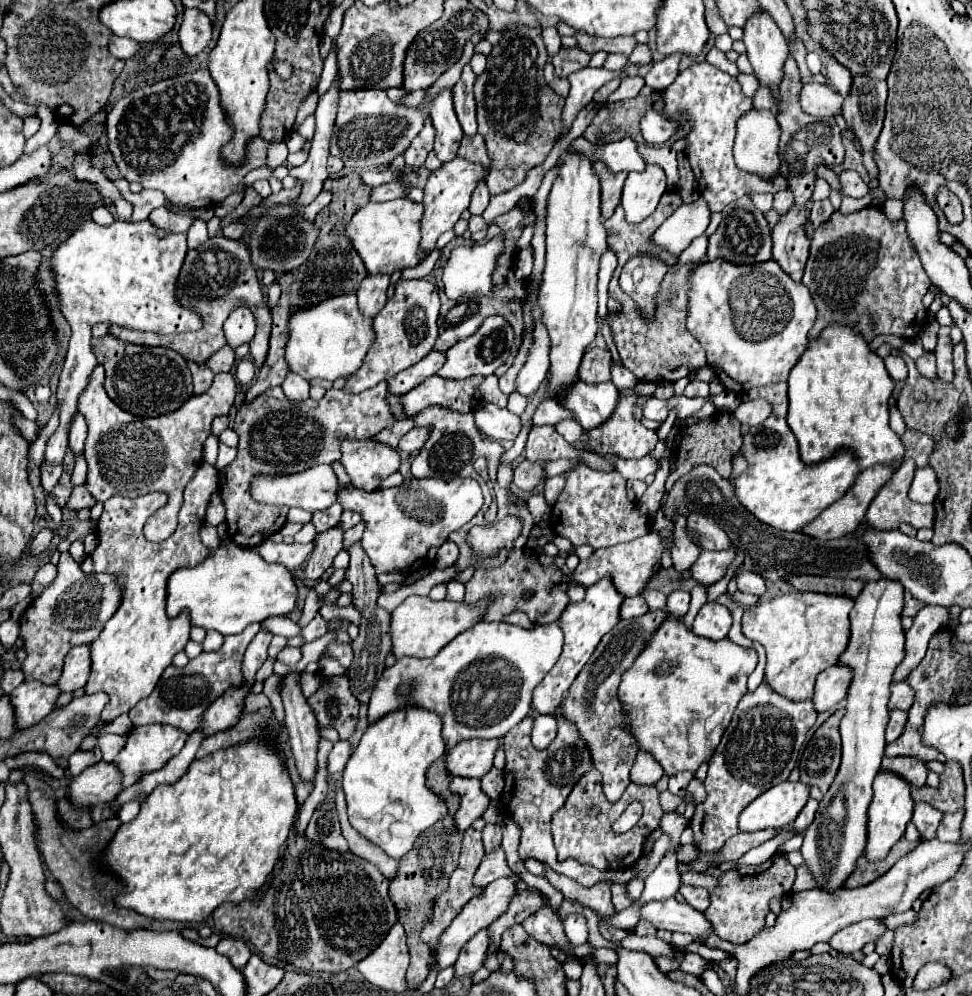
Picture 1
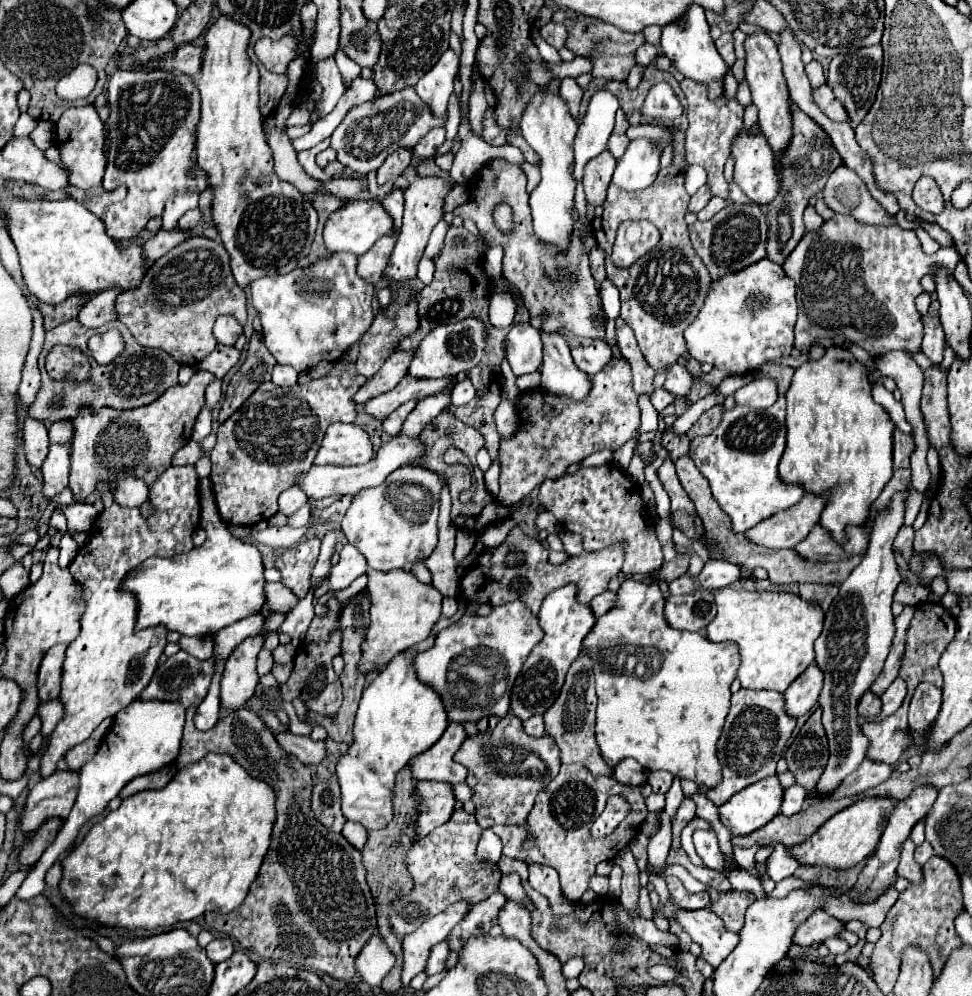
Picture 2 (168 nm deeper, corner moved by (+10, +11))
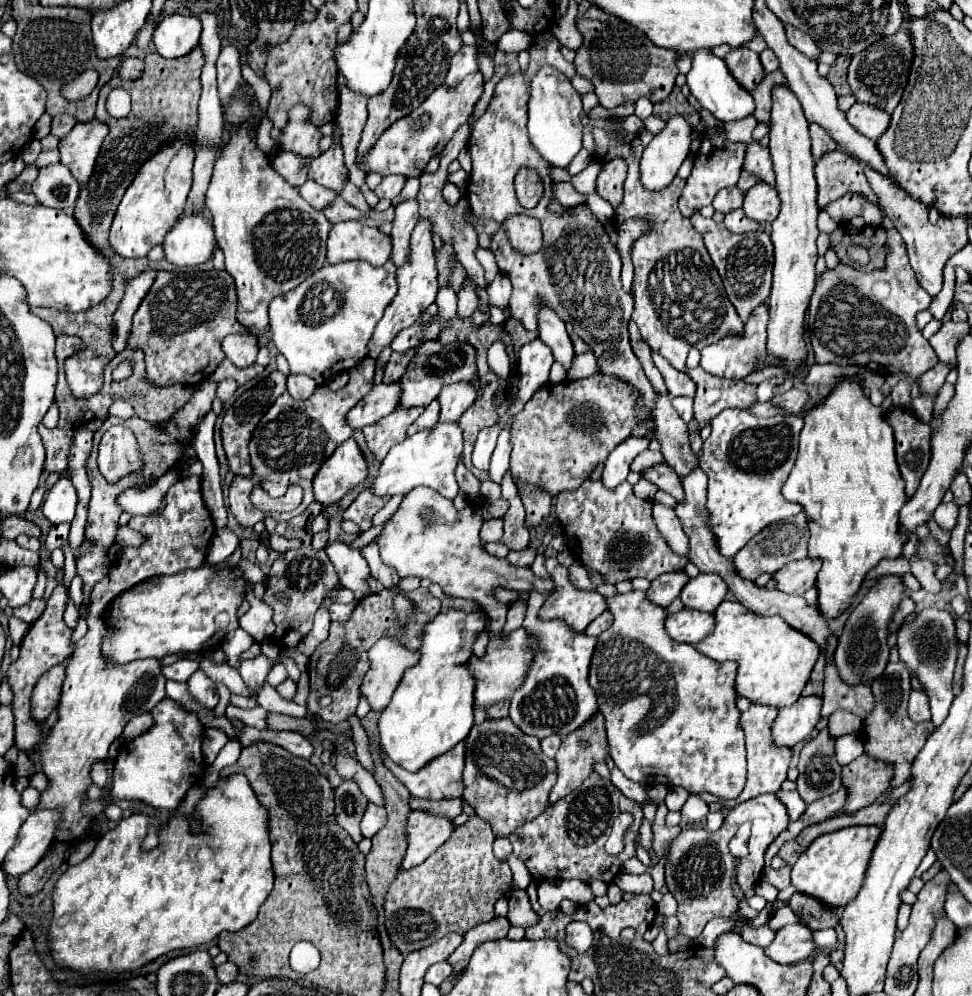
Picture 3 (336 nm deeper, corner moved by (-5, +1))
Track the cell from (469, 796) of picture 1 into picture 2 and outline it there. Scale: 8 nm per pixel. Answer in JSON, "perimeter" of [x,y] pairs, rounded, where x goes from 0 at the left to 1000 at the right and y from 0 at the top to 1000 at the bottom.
{"perimeter":[[[430,785],[426,795],[430,805],[428,837],[438,839],[465,819],[469,803],[461,785]]]}

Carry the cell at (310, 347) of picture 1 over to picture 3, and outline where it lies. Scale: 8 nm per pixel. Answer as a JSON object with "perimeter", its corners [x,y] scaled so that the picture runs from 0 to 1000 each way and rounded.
{"perimeter":[[[373,261],[334,265],[320,279],[310,283],[306,289],[295,295],[285,297],[277,305],[277,331],[279,341],[285,351],[295,359],[299,376],[316,376],[326,386],[334,386],[343,376],[367,367],[378,357],[378,345],[384,337],[388,323],[394,319],[398,305],[408,293],[406,267],[400,261],[398,265],[386,269]]]}

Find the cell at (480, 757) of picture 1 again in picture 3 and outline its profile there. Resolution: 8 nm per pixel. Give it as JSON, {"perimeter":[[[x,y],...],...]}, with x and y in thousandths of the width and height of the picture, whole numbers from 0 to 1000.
{"perimeter":[[[472,745],[464,755],[458,755],[431,775],[419,775],[396,759],[398,771],[419,787],[423,799],[437,803],[458,803],[476,799],[476,767],[478,767],[478,745]]]}

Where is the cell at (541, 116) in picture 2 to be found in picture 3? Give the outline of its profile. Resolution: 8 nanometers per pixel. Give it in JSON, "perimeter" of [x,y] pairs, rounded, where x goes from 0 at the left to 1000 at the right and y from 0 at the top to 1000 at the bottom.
{"perimeter":[[[557,68],[552,76],[546,80],[546,98],[544,98],[544,139],[546,145],[555,151],[555,155],[571,165],[583,169],[587,161],[598,151],[600,143],[600,124],[598,124],[598,96],[587,86],[587,82],[573,72],[571,68]]]}

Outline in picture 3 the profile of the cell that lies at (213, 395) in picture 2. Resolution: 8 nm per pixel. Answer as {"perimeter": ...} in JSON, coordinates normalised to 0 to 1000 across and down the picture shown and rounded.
{"perimeter":[[[229,382],[229,384],[225,384],[225,388],[223,388],[223,400],[225,400],[227,404],[234,404],[234,402],[242,396],[242,392],[244,392],[244,386],[242,386],[240,382]]]}

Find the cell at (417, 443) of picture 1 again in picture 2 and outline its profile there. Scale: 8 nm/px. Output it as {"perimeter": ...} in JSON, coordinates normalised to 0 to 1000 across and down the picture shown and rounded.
{"perimeter":[[[457,390],[449,396],[432,402],[428,406],[428,412],[424,412],[424,416],[420,418],[420,424],[416,424],[414,436],[430,438],[440,424],[444,424],[455,412],[459,412],[459,408],[463,408],[463,396],[465,396],[463,390]]]}

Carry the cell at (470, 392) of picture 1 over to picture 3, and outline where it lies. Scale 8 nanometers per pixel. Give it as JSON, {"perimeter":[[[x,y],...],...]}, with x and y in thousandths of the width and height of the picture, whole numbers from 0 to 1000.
{"perimeter":[[[406,410],[394,422],[390,422],[390,424],[380,426],[378,430],[373,430],[376,442],[378,442],[380,450],[384,452],[384,456],[390,462],[394,462],[402,448],[406,448],[406,446],[410,446],[410,444],[417,442],[417,438],[419,438],[417,434],[419,434],[421,426],[425,426],[427,420],[435,412],[437,410]]]}

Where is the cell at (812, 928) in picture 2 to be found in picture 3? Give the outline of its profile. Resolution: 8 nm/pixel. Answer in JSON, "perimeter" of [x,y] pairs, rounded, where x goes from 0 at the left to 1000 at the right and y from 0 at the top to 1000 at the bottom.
{"perimeter":[[[810,928],[803,932],[791,952],[787,952],[789,960],[793,960],[801,968],[818,968],[822,964],[830,964],[838,960],[843,950],[836,946],[836,934],[826,932],[826,928]]]}

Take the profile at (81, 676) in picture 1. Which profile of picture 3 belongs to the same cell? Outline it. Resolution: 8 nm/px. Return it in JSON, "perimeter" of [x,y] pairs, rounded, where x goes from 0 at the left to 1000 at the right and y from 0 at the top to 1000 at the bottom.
{"perimeter":[[[59,667],[40,681],[32,703],[32,717],[36,723],[44,725],[61,709],[61,695],[67,679],[67,669]]]}

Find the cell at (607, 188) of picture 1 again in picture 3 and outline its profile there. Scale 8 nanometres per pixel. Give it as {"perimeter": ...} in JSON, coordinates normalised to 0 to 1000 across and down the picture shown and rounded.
{"perimeter":[[[631,159],[620,163],[620,169],[614,179],[614,193],[622,199],[631,209],[641,201],[641,183],[645,177],[645,165],[641,159]]]}

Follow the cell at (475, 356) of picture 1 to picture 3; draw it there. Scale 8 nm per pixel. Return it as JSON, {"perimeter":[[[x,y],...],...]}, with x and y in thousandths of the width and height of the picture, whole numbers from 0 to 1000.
{"perimeter":[[[437,343],[423,365],[419,367],[419,373],[413,378],[413,408],[439,408],[445,404],[454,390],[460,386],[468,384],[491,384],[493,371],[491,371],[491,351],[485,345],[474,345],[474,343],[464,343],[464,345],[454,345],[454,343]]]}

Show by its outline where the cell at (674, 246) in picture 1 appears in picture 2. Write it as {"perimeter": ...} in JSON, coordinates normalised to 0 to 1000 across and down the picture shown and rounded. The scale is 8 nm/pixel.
{"perimeter":[[[722,187],[712,199],[710,199],[710,205],[708,205],[708,211],[712,213],[720,213],[728,203],[730,203],[733,195],[730,195],[730,189],[728,187]]]}

